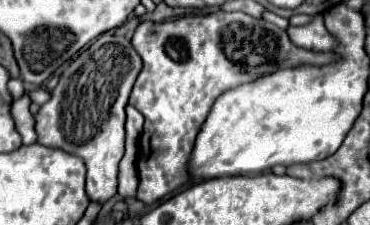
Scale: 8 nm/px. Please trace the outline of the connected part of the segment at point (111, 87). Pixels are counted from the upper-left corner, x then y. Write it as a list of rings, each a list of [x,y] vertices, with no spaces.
[[[104,32],[96,40],[92,40],[90,48],[84,48],[78,58],[62,72],[58,86],[52,90],[52,100],[46,102],[36,116],[36,132],[38,142],[50,148],[60,148],[68,154],[74,154],[86,164],[86,194],[92,202],[104,204],[108,202],[118,188],[118,164],[124,156],[124,108],[134,86],[134,80],[142,68],[140,56],[132,48],[130,40],[114,36],[114,32]]]

